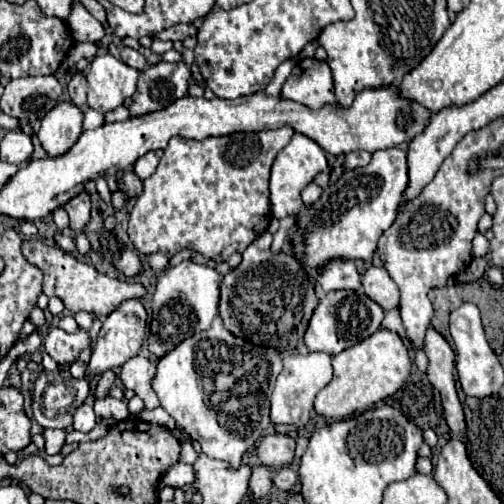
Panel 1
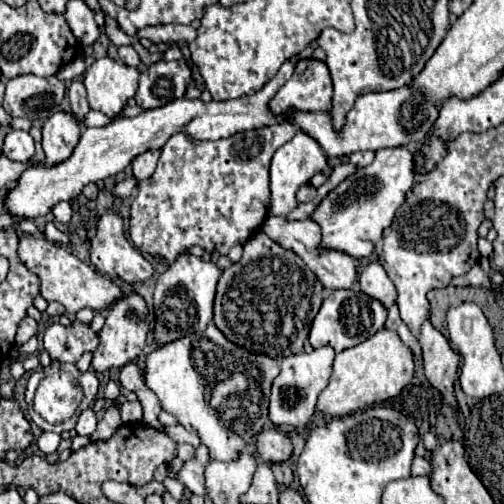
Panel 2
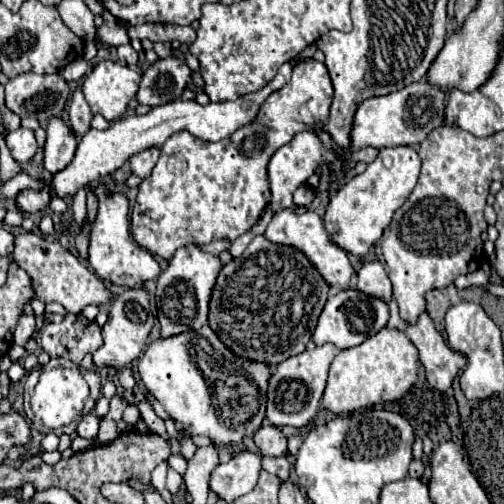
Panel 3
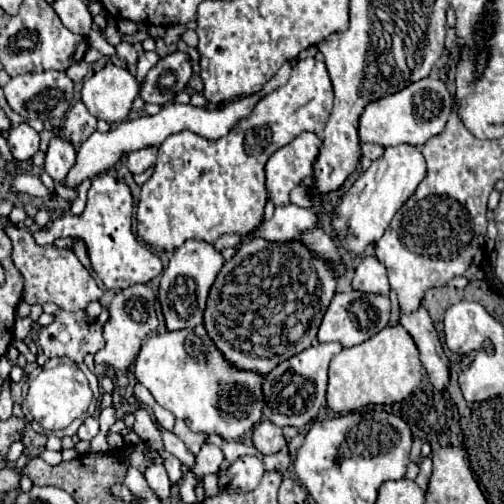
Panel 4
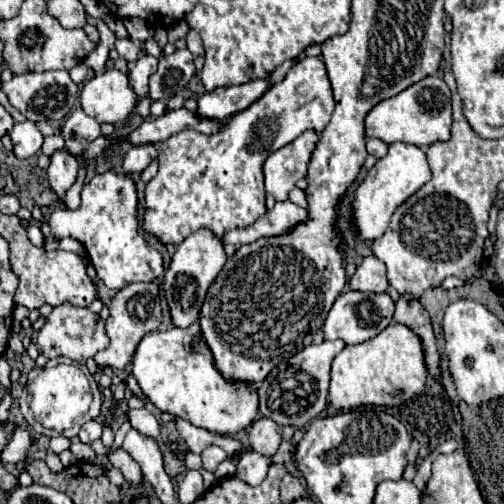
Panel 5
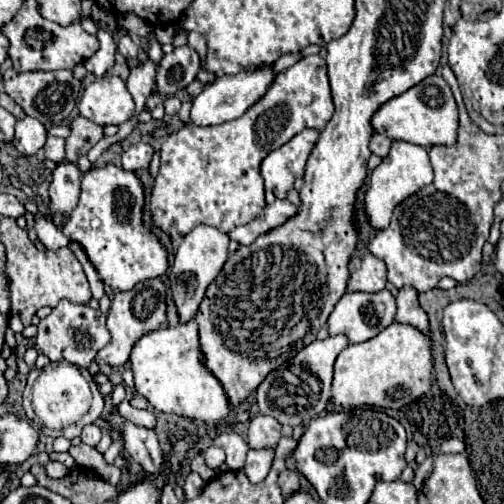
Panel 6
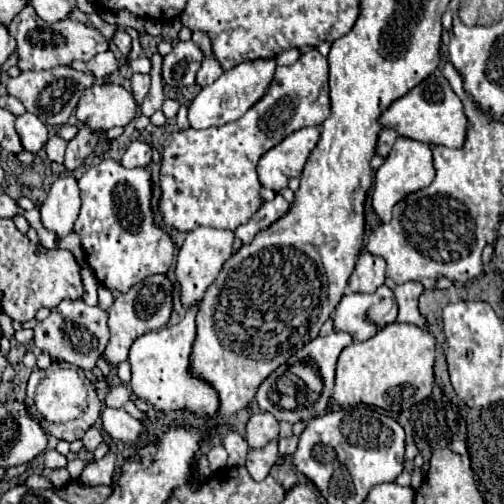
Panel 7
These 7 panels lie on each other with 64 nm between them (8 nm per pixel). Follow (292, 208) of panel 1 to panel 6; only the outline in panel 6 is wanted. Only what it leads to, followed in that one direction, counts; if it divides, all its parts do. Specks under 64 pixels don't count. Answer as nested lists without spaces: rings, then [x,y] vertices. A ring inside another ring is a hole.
[[[302,130],[282,148],[270,152],[262,162],[262,178],[266,190],[276,198],[286,198],[294,188],[294,180],[304,176],[306,160],[318,140],[318,130]]]

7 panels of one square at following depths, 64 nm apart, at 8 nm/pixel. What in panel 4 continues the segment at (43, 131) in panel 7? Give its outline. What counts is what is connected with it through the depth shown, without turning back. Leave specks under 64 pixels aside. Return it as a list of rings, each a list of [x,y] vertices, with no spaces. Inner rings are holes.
[[[20,124],[8,132],[8,146],[18,162],[30,160],[38,152],[38,144],[40,144],[38,132],[28,124]]]

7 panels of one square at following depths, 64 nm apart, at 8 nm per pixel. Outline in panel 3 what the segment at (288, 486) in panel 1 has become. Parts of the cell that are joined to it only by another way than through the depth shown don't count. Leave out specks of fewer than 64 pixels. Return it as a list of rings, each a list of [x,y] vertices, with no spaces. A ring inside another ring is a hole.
[[[264,456],[262,458],[262,468],[268,470],[270,474],[278,476],[282,482],[288,480],[288,476],[290,476],[290,462],[286,458],[268,458],[268,456]]]

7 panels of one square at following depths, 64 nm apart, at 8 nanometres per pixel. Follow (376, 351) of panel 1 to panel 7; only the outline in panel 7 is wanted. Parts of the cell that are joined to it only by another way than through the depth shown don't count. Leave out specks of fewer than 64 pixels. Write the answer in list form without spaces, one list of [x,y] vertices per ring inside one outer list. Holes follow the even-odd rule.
[[[388,324],[366,342],[352,342],[342,350],[336,366],[332,398],[340,406],[378,406],[400,412],[430,396],[434,386],[434,338],[414,324]]]

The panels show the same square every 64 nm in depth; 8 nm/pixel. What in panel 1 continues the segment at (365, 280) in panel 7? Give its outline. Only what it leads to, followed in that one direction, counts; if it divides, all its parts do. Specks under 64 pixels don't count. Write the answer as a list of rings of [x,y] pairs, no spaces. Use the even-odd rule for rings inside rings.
[[[376,266],[368,268],[362,276],[362,286],[366,296],[372,298],[376,304],[380,304],[384,310],[398,308],[400,290],[384,268],[376,268]]]

